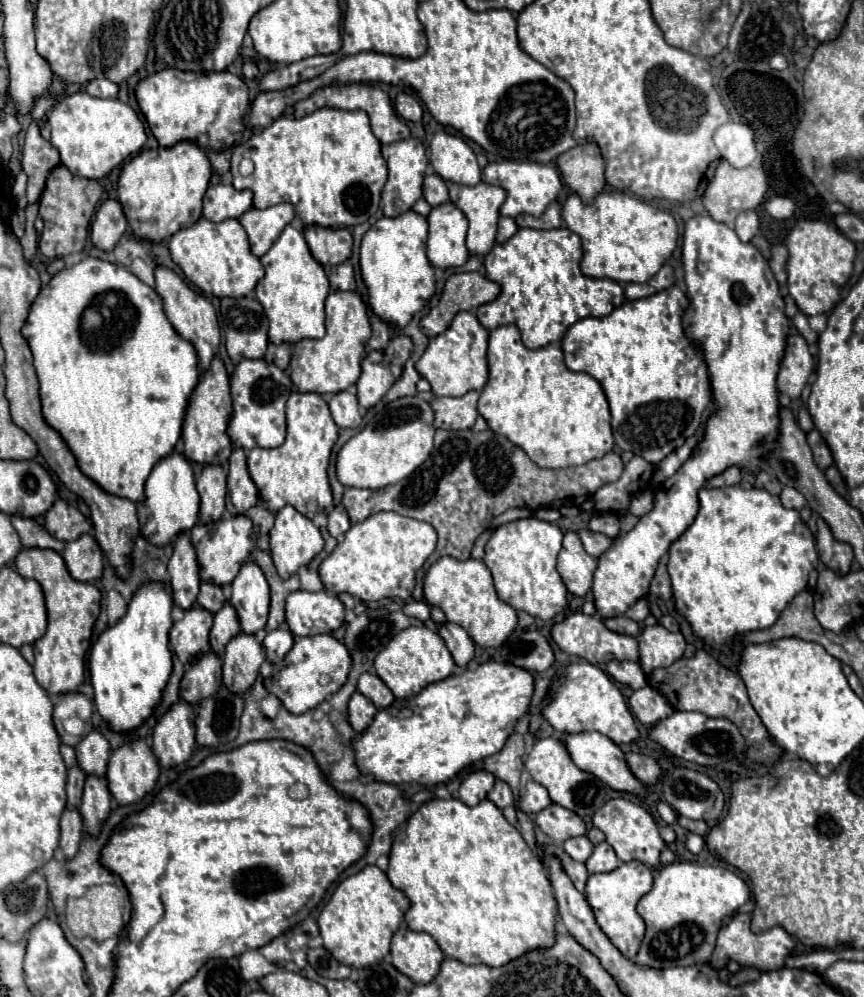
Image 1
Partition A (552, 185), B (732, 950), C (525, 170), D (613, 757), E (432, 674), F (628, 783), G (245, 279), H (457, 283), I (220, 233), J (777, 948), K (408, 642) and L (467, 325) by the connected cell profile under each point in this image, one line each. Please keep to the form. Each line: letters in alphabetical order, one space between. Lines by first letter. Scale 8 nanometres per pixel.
A C
B J
D F
E K
G I
H
L

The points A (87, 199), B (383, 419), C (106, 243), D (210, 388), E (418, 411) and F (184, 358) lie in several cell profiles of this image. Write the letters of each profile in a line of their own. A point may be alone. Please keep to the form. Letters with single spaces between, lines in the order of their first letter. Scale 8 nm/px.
A
B E
C
D
F

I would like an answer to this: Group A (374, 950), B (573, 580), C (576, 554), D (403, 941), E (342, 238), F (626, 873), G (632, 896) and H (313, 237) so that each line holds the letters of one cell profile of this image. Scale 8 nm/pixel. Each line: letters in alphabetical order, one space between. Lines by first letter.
A
B C
D
E H
F G

